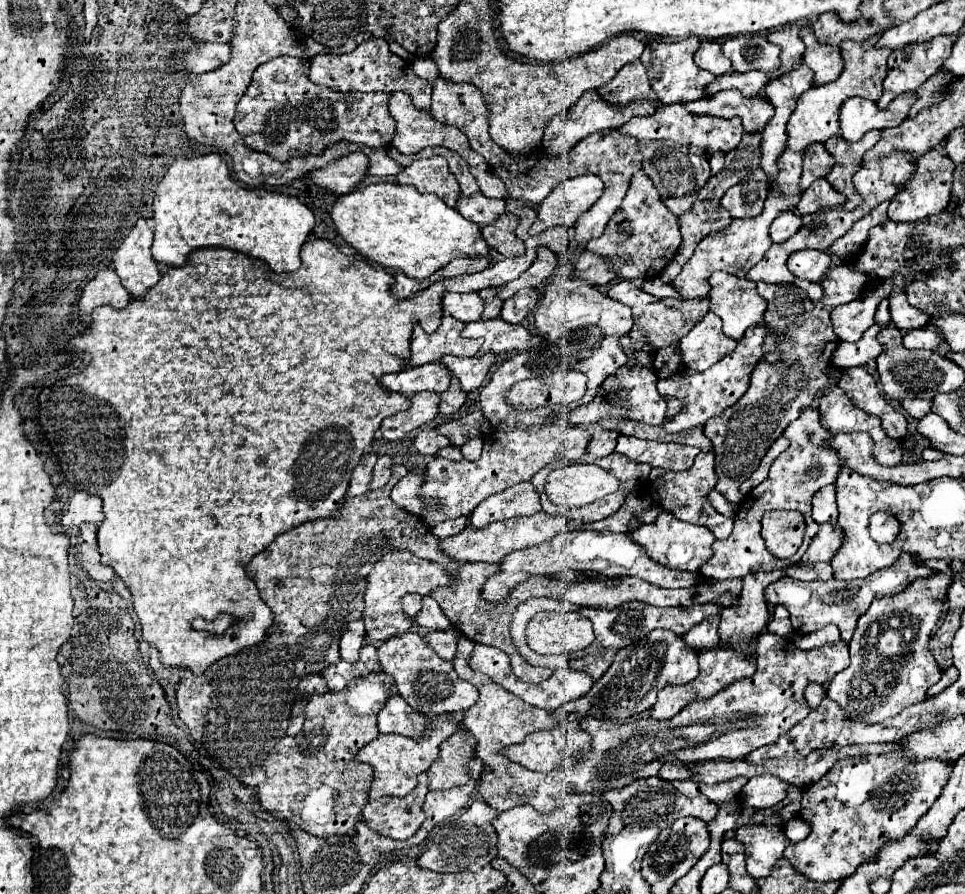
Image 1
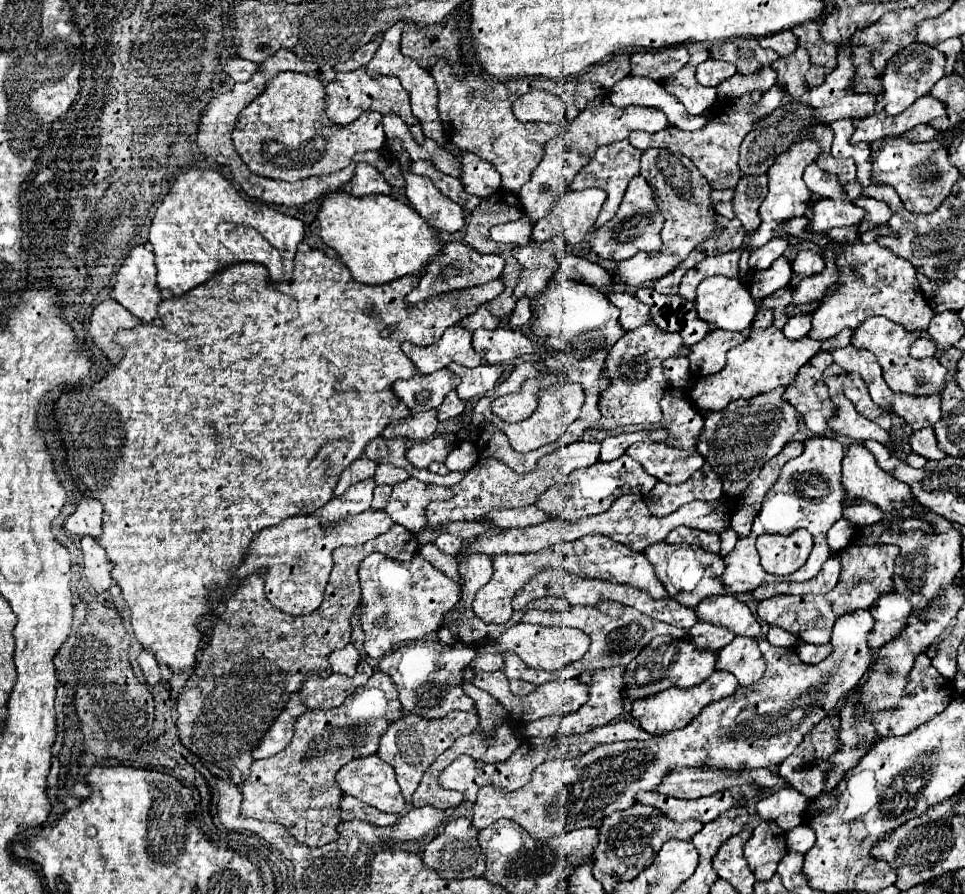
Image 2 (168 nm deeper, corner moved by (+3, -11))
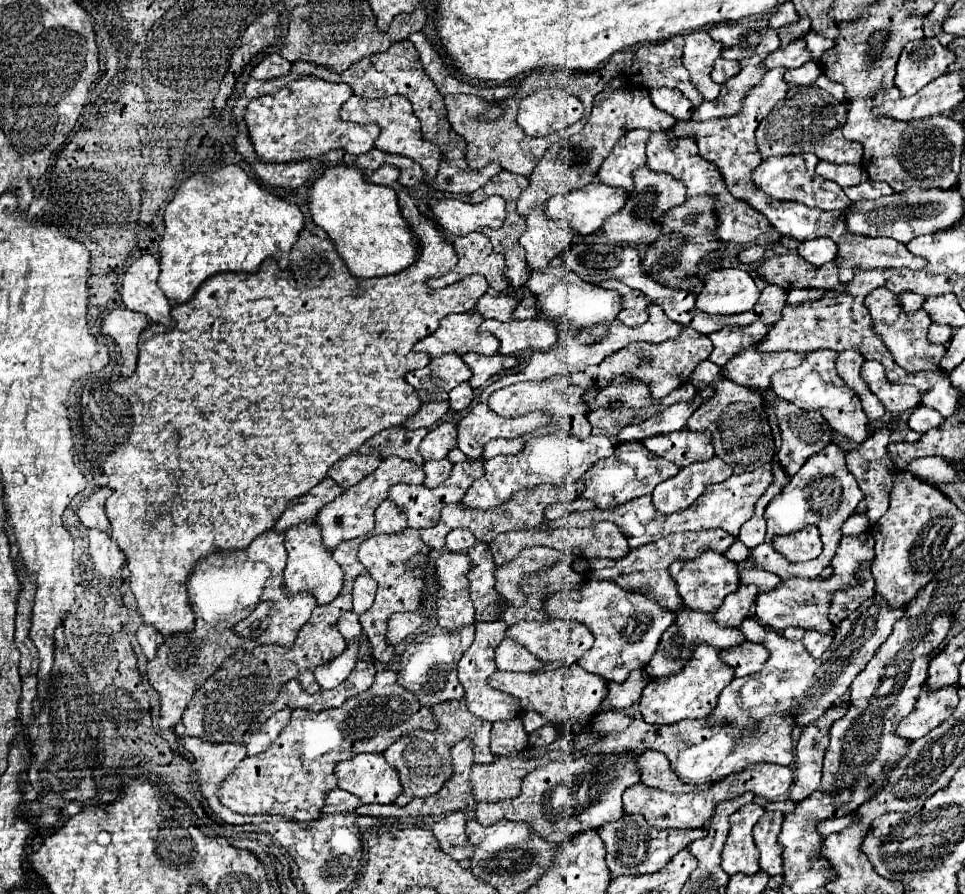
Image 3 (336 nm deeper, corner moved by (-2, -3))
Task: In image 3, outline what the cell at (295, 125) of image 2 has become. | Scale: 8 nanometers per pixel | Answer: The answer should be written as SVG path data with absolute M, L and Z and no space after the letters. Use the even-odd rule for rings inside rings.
M302 78L300 82L292 82L284 86L276 94L254 98L250 106L246 108L244 118L248 124L256 154L266 162L294 162L294 160L304 160L304 158L316 158L336 148L342 148L350 154L366 154L370 148L374 148L374 140L378 138L380 128L376 124L366 124L366 126L352 124L340 118L340 108L350 96L352 96L352 88L348 84L328 84L318 78Z

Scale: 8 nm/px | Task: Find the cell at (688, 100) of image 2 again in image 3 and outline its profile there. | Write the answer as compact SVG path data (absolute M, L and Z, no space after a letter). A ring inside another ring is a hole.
M692 32L686 36L682 62L690 72L692 84L704 94L706 100L714 100L720 94L720 84L710 78L714 60L720 56L720 42L708 38L706 32Z

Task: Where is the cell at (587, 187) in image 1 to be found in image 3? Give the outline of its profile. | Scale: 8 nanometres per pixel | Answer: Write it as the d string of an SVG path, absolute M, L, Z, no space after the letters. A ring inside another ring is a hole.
M594 182L594 184L588 184L584 188L566 192L566 194L552 196L546 202L546 214L548 214L548 218L556 218L556 220L570 222L570 226L576 232L580 232L580 234L592 234L598 228L602 228L602 224L604 224L604 220L608 216L612 216L618 210L622 210L626 202L628 202L628 192L626 190L620 190L620 188L602 184L602 182Z

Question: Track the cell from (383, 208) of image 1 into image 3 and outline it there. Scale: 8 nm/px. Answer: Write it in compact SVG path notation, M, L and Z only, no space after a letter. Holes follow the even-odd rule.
M338 164L326 168L310 186L308 206L314 224L326 230L338 256L356 278L396 274L418 256L418 244L400 214L396 192L368 182L354 166Z

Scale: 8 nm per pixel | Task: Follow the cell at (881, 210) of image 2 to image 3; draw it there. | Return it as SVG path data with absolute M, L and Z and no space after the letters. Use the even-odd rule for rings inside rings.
M866 180L858 186L850 186L850 196L888 196L894 190L886 182L872 182Z

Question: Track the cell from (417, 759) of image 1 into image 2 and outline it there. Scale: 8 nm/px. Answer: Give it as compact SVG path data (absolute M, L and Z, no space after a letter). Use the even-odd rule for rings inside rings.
M377 754L367 756L367 758L359 758L359 760L351 760L349 764L345 764L337 772L337 784L341 786L343 794L355 796L357 800L361 800L369 806L375 806L381 812L399 814L405 808L405 798L401 794L401 788L397 784L393 768L385 760L381 760Z

